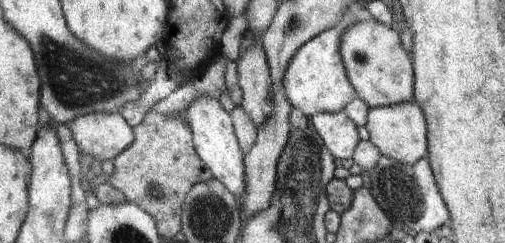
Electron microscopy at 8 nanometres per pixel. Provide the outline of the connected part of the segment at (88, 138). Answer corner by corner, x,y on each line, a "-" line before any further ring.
92,112
70,123
81,155
90,160
112,160
134,142
133,128
120,113

